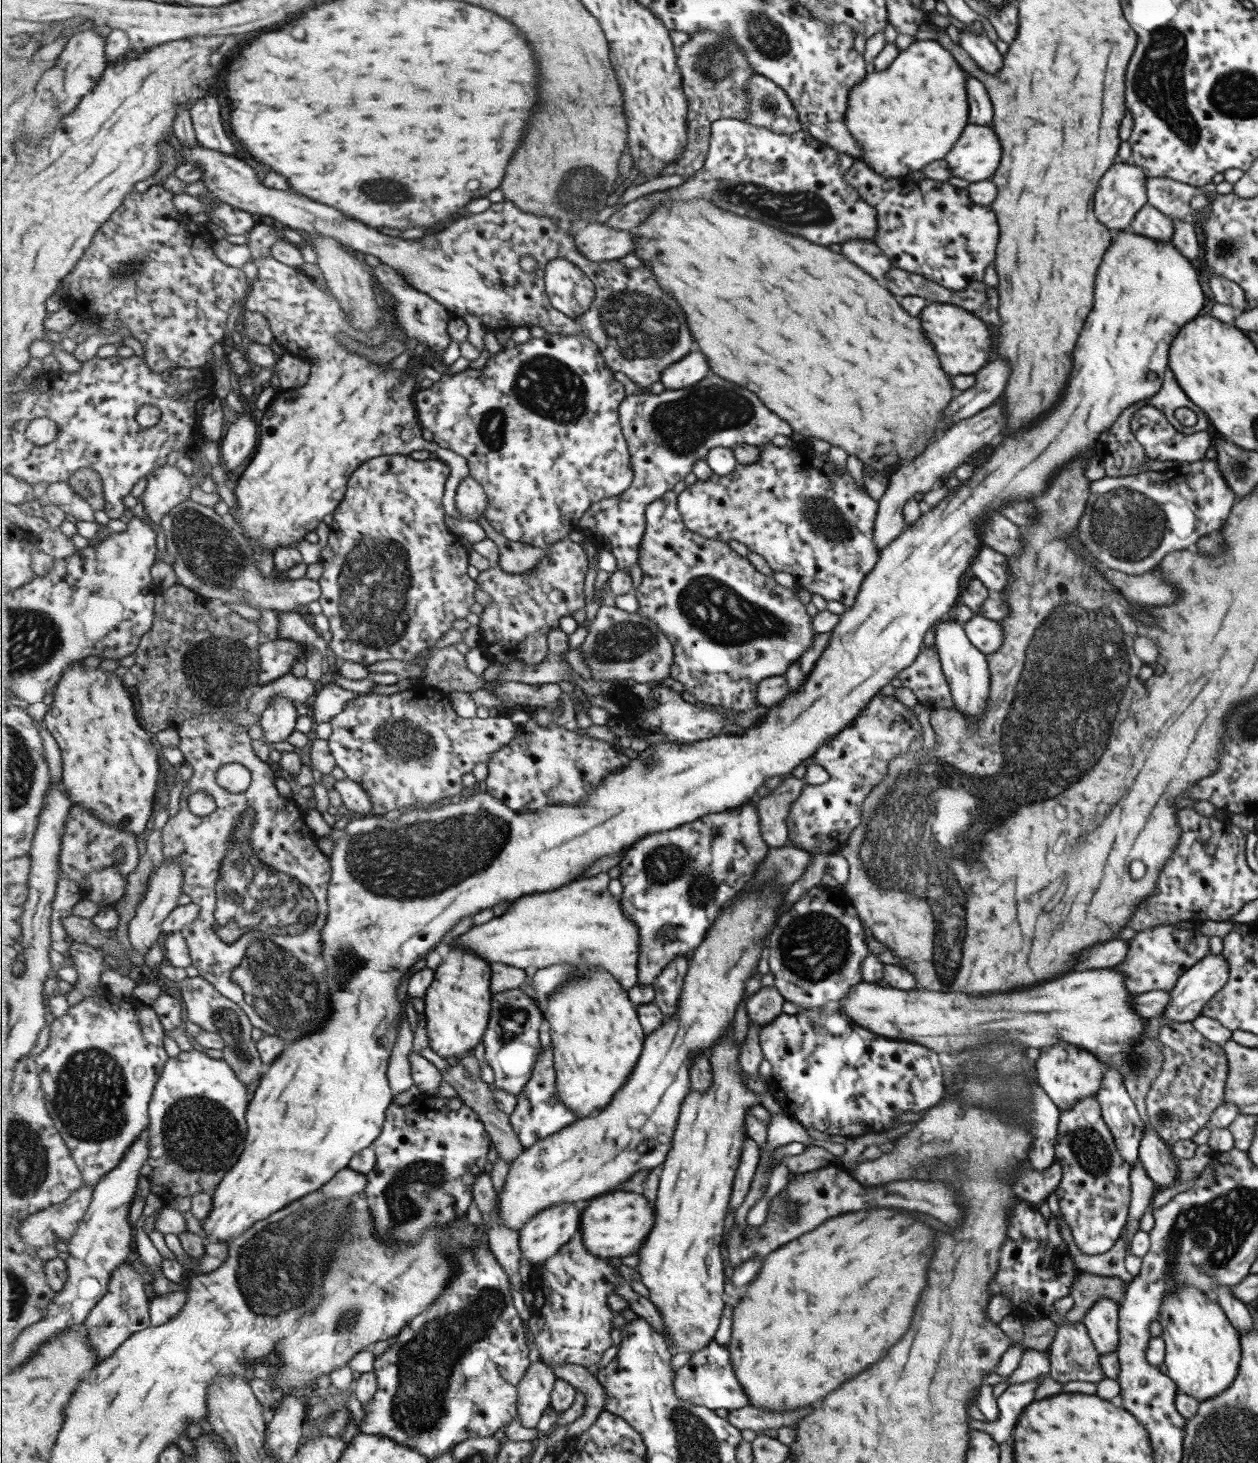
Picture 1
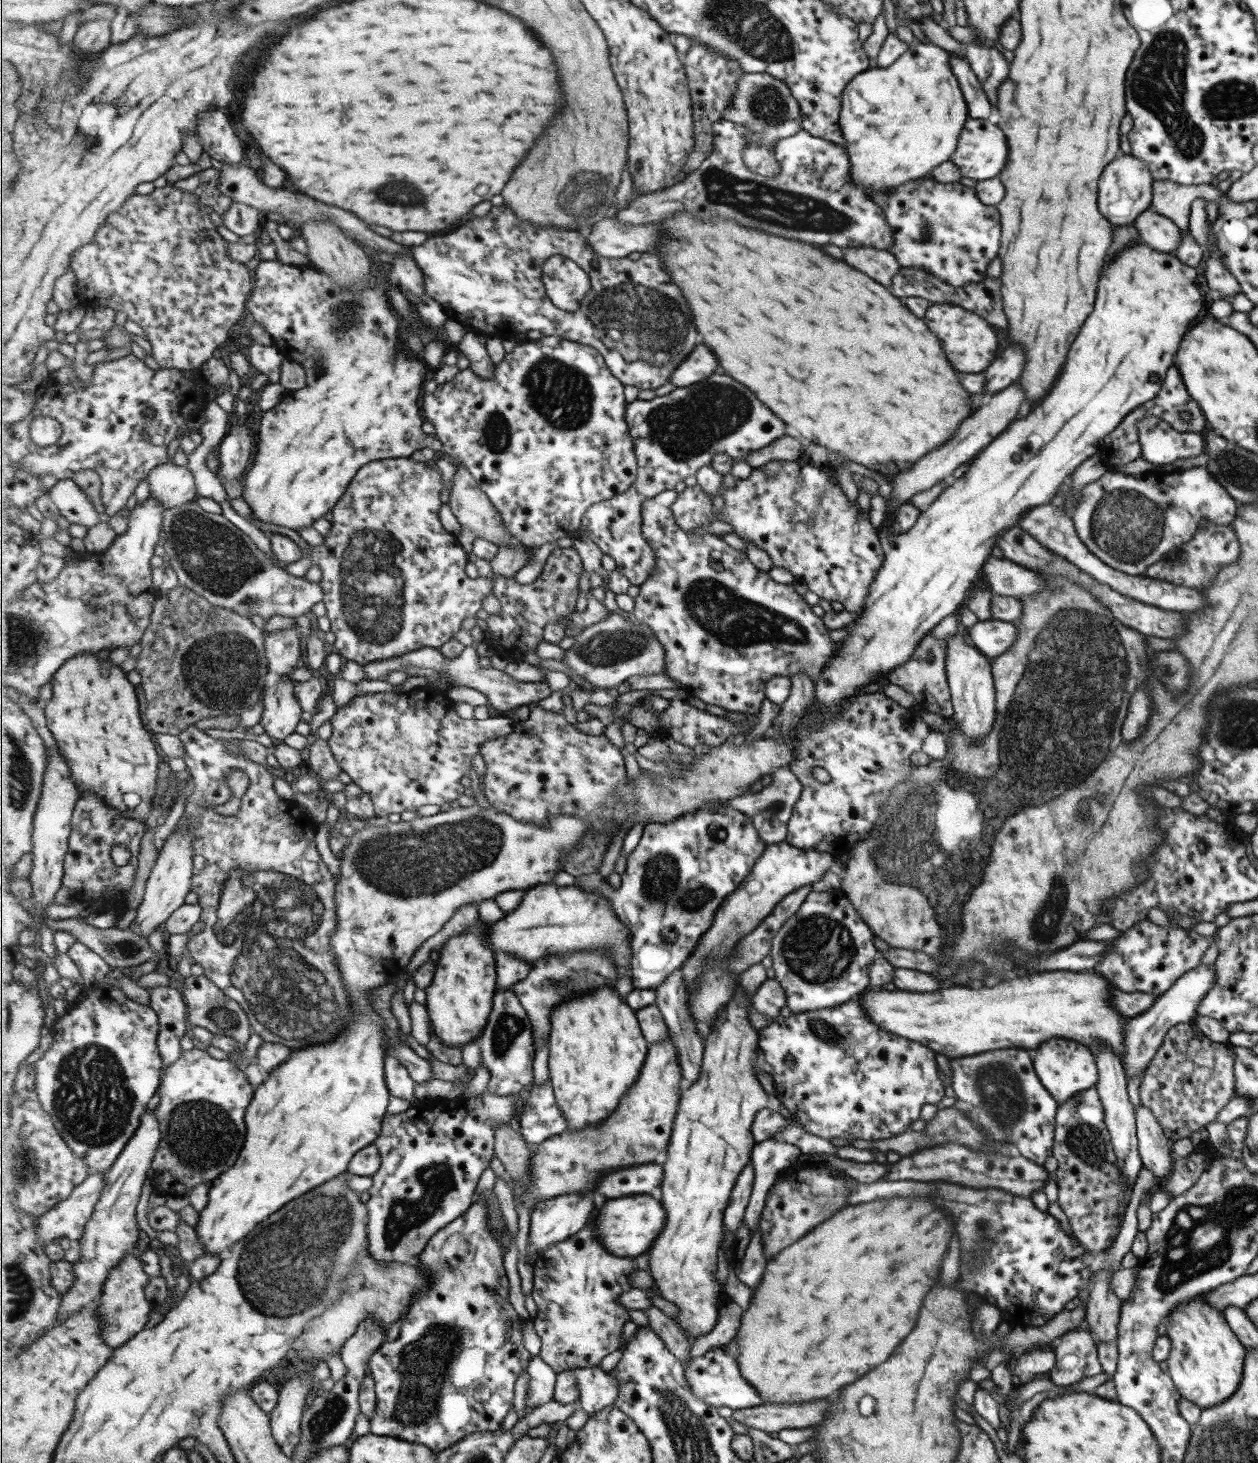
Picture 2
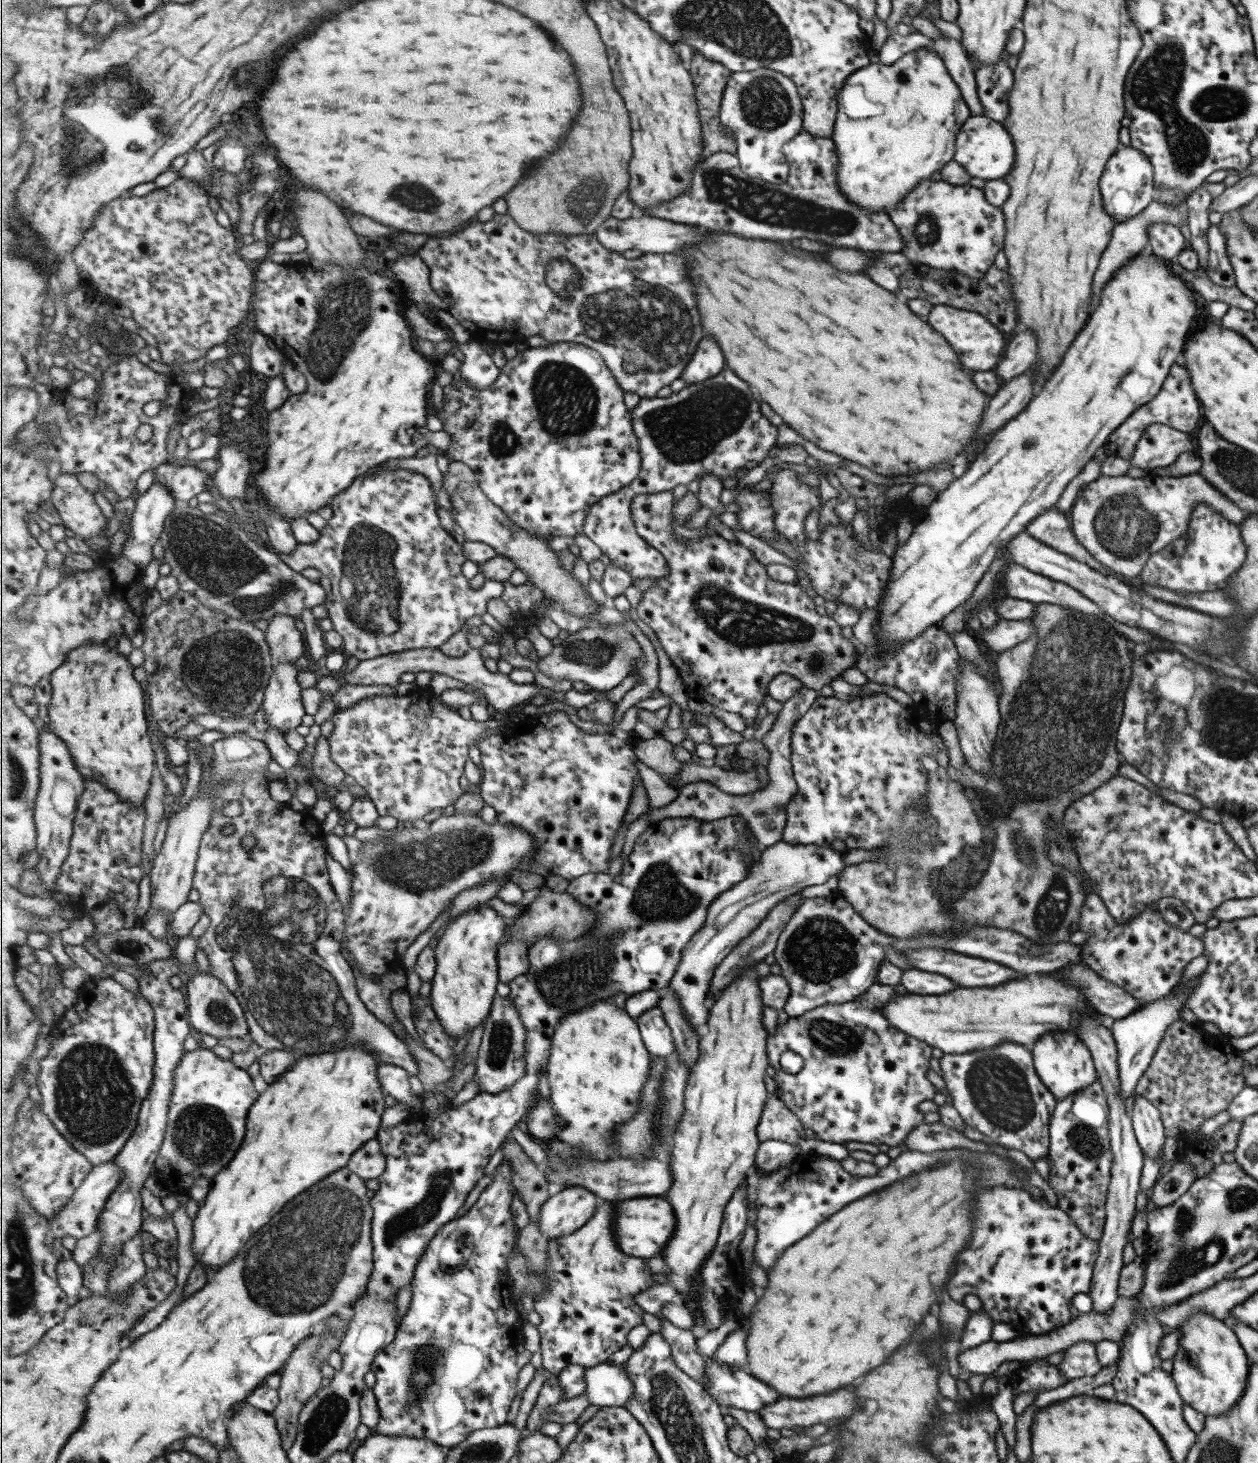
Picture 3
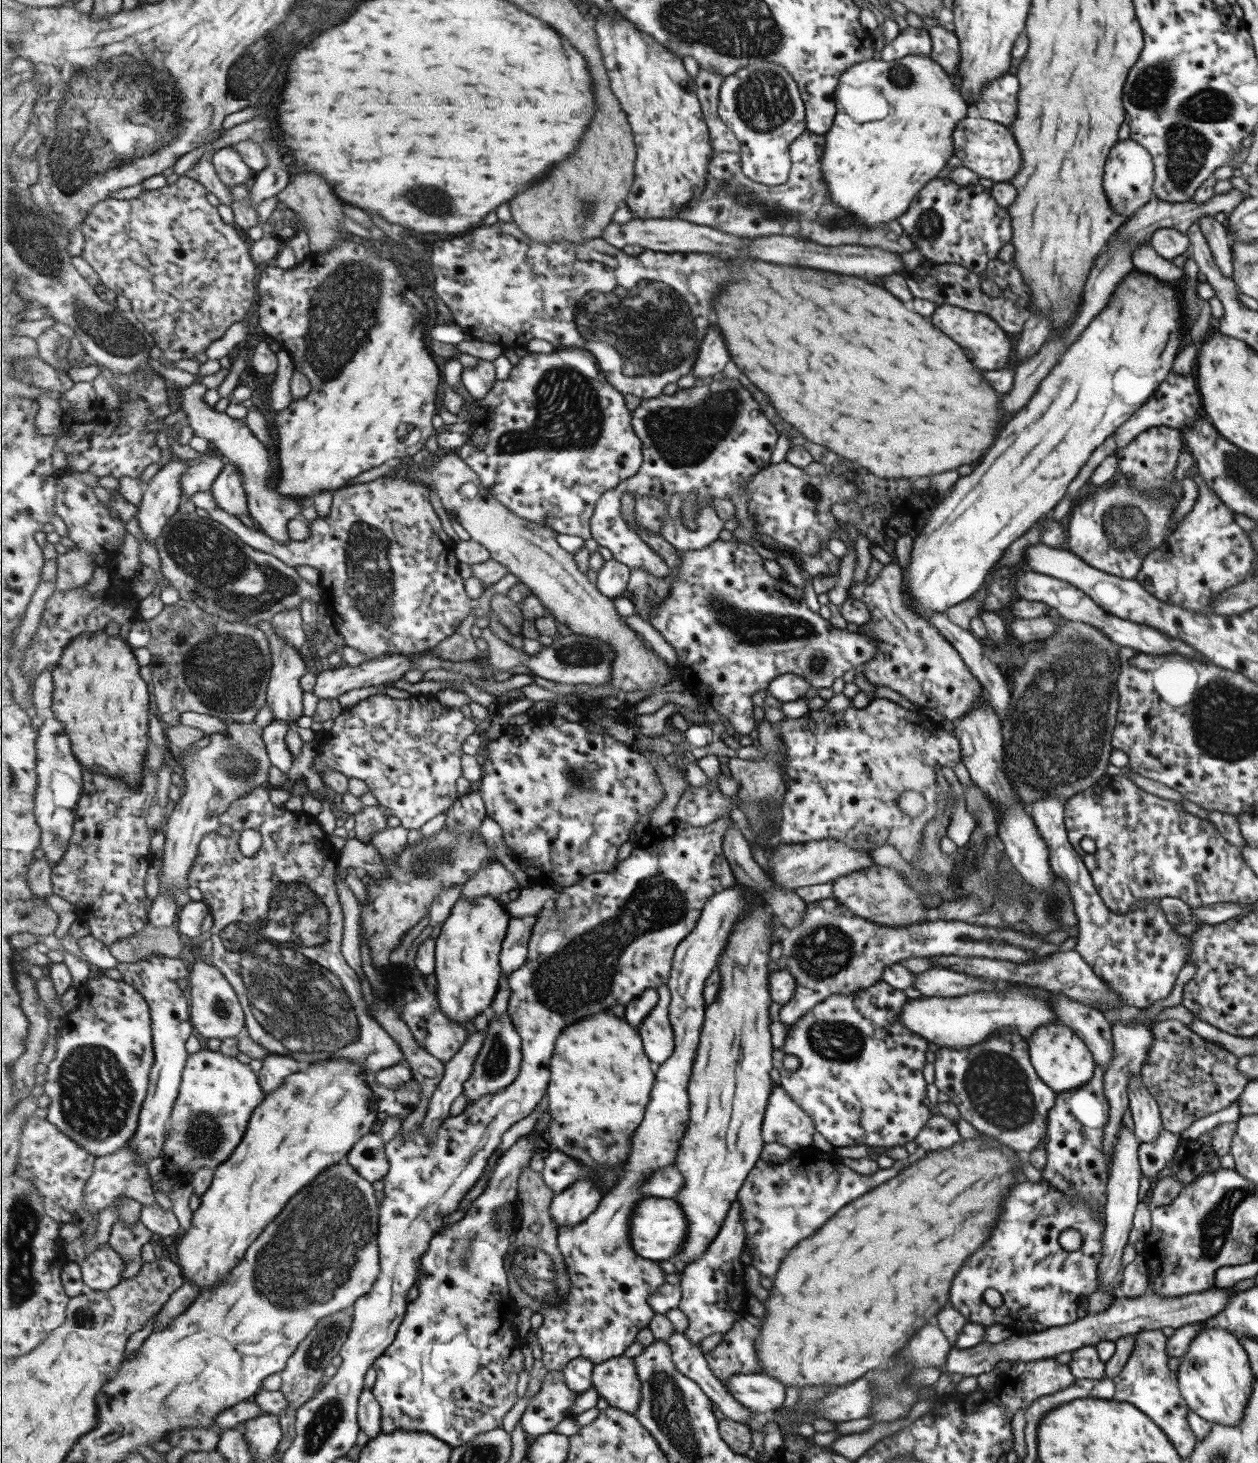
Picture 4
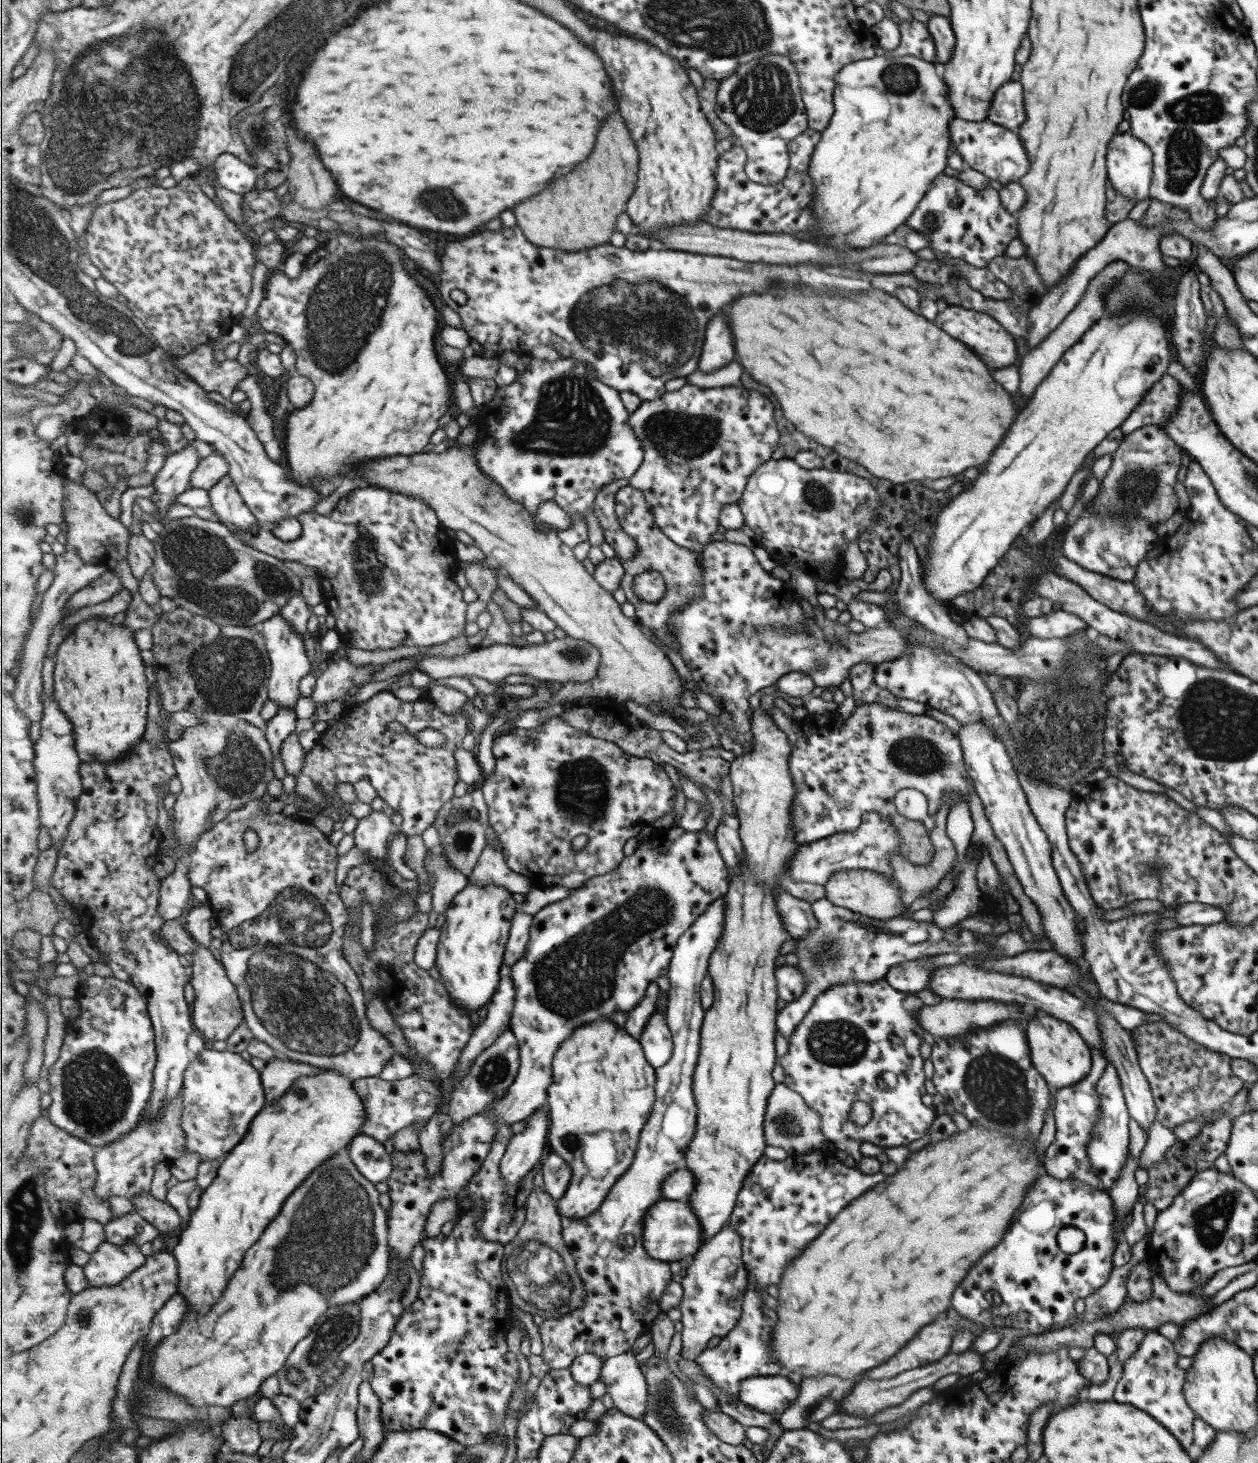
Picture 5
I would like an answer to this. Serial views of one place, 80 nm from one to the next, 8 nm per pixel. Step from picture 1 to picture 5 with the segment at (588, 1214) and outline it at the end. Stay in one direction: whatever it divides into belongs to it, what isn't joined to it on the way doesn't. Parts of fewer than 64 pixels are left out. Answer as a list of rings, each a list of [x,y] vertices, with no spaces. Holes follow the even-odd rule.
[[[663,1199],[650,1208],[645,1219],[644,1244],[647,1252],[656,1260],[686,1264],[701,1252],[705,1244],[702,1221],[698,1219],[693,1205],[688,1201]]]

